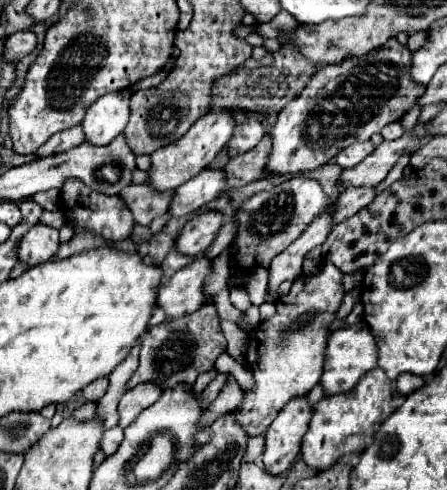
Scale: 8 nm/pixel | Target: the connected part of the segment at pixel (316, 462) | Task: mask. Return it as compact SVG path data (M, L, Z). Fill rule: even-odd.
M381 368L369 370L353 390L345 394L337 394L333 398L319 400L313 406L309 430L301 442L303 462L313 470L327 470L343 454L361 450L365 438L371 438L379 430L381 422L391 416L393 412L391 400L393 400L391 382L389 378L385 378L385 372Z

